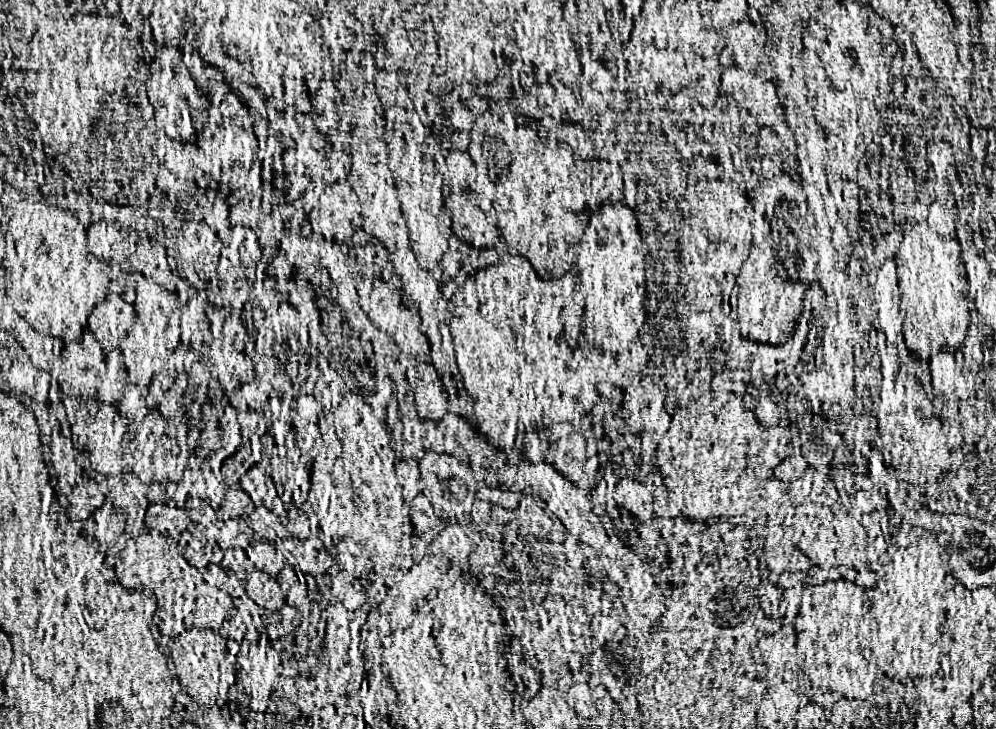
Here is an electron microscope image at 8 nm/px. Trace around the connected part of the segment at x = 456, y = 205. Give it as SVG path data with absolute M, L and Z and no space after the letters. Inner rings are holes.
M453 190L445 200L447 210L451 214L451 232L455 238L477 246L477 248L492 247L498 238L498 231L473 202L471 192Z

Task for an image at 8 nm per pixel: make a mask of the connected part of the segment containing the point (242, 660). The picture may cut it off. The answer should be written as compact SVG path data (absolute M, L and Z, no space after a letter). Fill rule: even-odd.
M266 634L257 640L243 640L237 656L237 690L249 698L267 698L279 680L279 654Z

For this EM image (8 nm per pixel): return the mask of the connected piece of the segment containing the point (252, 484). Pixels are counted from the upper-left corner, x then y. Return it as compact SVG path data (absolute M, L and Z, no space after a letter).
M253 466L251 470L247 470L243 474L241 490L253 500L255 506L265 506L271 512L275 512L277 516L285 514L285 506L275 494L275 484L261 466Z

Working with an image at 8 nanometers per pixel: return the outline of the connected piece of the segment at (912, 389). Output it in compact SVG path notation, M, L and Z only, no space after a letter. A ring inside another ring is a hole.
M885 378L881 388L881 400L877 408L879 440L877 446L883 452L885 462L897 472L897 476L915 486L935 482L941 474L949 472L953 458L945 444L945 432L931 414L931 404L923 398L919 384L903 378Z

